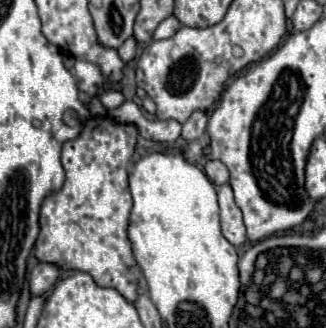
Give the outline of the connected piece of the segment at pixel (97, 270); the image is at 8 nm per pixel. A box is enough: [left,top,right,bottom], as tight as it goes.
[34,117,140,301]

